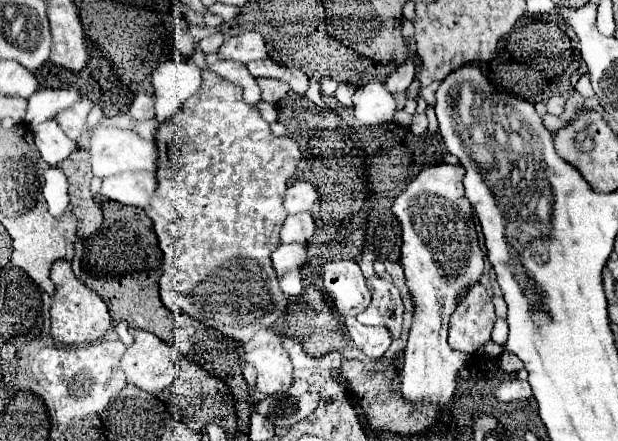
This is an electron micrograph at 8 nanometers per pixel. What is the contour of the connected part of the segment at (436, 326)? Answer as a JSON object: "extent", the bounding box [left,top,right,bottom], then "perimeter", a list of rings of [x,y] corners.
{"extent":[390,163,484,405],"perimeter":[[[446,163],[430,165],[430,167],[422,169],[406,185],[406,189],[394,199],[392,209],[390,209],[402,227],[400,265],[404,269],[408,295],[410,295],[412,307],[414,307],[414,317],[412,317],[412,327],[410,327],[406,357],[404,357],[404,369],[400,373],[402,395],[418,405],[426,403],[426,401],[430,401],[434,405],[450,405],[450,397],[454,397],[454,389],[456,389],[458,369],[466,367],[466,361],[470,359],[470,355],[450,349],[450,345],[446,341],[450,317],[458,307],[460,293],[464,289],[470,289],[472,285],[480,283],[480,277],[484,271],[484,255],[478,245],[470,203],[464,197],[462,177],[464,177],[464,169],[460,165],[446,165]]]}

